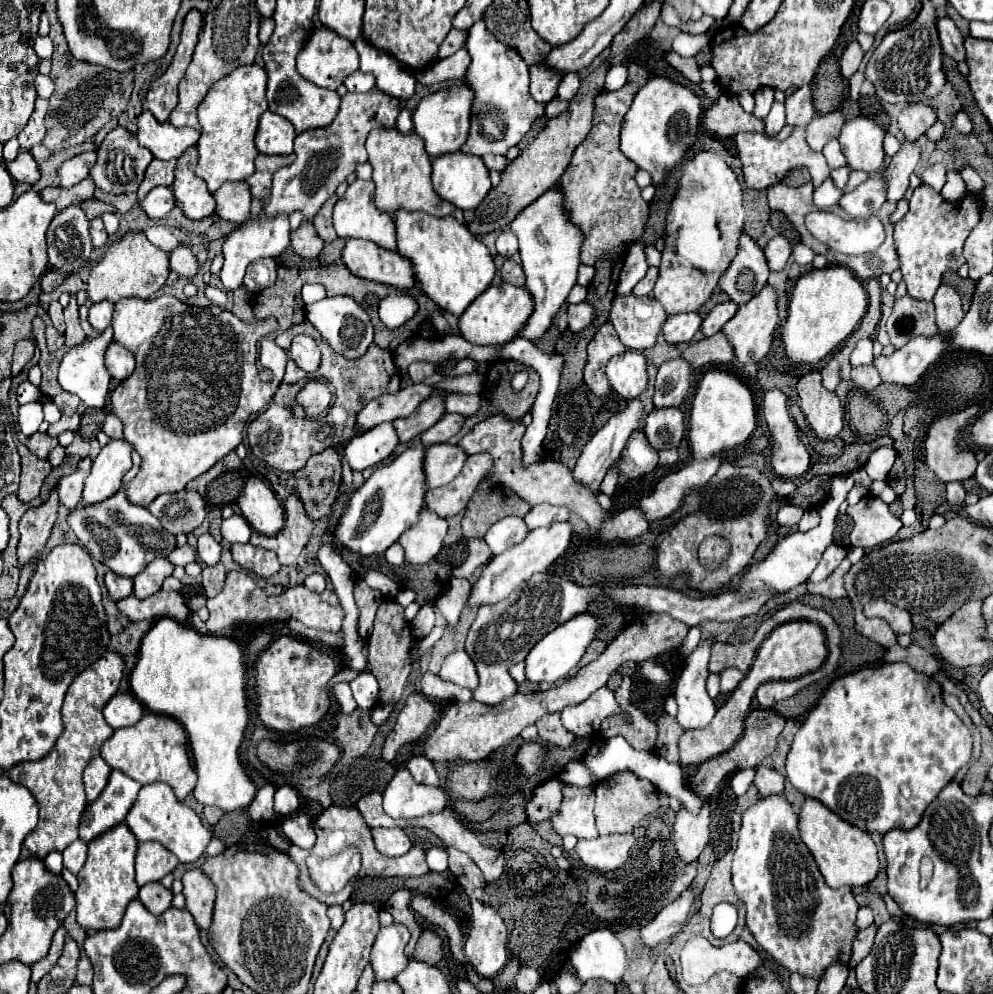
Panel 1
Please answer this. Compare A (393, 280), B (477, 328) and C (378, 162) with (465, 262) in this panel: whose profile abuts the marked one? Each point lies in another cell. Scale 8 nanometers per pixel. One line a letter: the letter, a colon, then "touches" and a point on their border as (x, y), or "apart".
A: touches (413, 266)
B: touches (474, 300)
C: touches (421, 211)

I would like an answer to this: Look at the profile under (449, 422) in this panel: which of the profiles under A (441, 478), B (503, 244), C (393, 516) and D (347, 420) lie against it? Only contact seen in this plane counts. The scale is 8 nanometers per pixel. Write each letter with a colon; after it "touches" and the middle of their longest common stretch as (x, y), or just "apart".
A: touches (438, 443)
B: apart
C: touches (422, 442)
D: apart

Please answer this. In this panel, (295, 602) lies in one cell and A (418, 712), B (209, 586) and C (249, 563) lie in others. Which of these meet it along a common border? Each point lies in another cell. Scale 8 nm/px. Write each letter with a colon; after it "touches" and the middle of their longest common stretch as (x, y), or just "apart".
A: apart
B: touches (223, 585)
C: touches (248, 571)

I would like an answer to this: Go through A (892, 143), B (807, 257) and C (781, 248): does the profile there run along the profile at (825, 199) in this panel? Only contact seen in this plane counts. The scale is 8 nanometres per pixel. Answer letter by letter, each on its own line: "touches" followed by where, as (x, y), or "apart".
A: apart
B: apart
C: apart

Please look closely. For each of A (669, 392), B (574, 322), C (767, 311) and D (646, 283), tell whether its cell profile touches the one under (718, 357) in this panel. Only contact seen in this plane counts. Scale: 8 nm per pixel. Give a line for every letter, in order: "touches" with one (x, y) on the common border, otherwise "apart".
A: touches (687, 362)
B: apart
C: touches (728, 343)
D: apart

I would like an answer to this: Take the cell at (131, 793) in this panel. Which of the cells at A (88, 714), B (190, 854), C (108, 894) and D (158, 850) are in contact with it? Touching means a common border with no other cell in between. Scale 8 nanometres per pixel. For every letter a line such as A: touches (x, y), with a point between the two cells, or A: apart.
A: touches (79, 822)
B: touches (133, 803)
C: touches (105, 831)
D: apart

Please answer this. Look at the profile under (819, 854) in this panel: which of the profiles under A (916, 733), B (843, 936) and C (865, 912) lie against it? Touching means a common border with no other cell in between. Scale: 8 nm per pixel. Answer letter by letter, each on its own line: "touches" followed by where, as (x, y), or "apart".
A: touches (836, 814)
B: touches (815, 860)
C: apart

